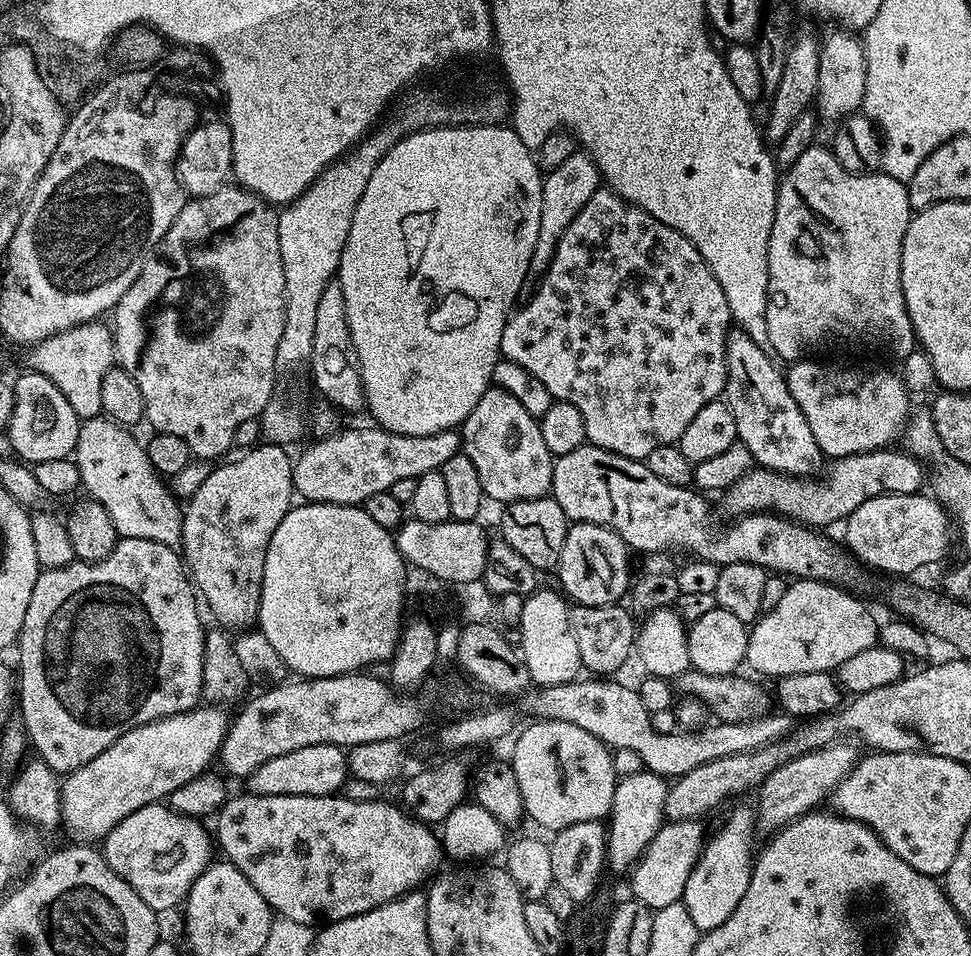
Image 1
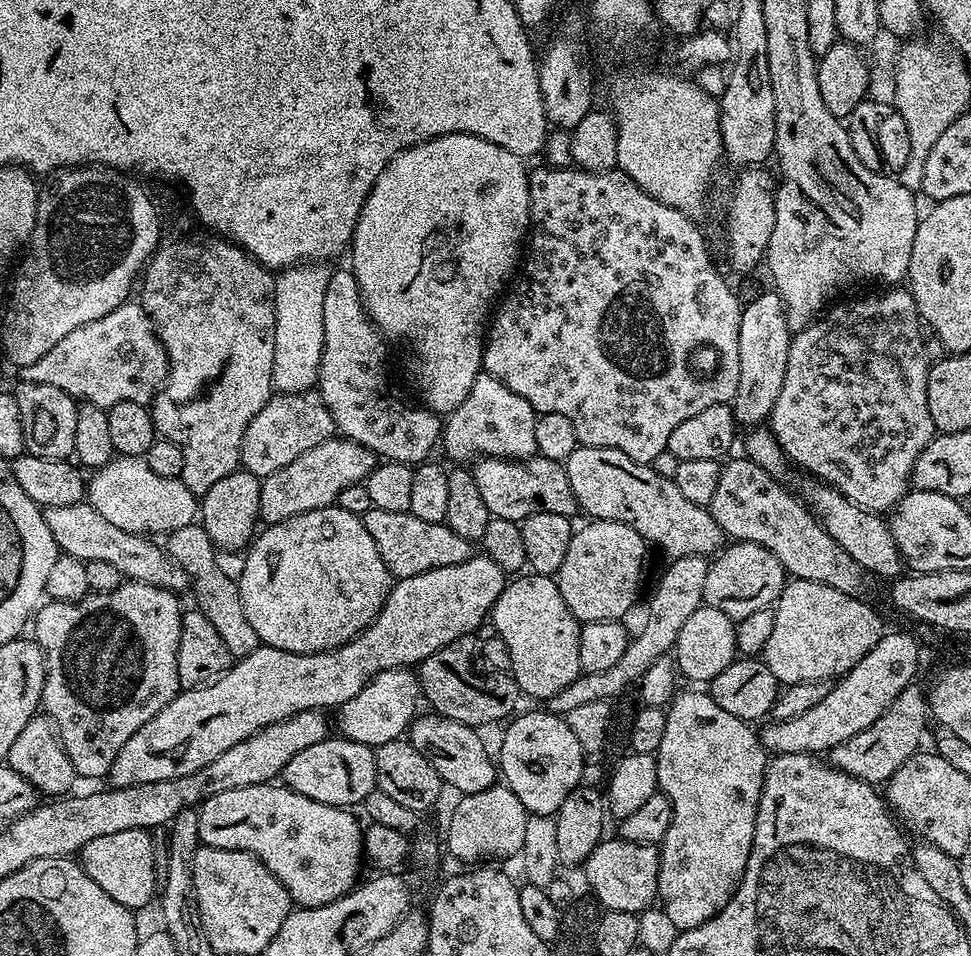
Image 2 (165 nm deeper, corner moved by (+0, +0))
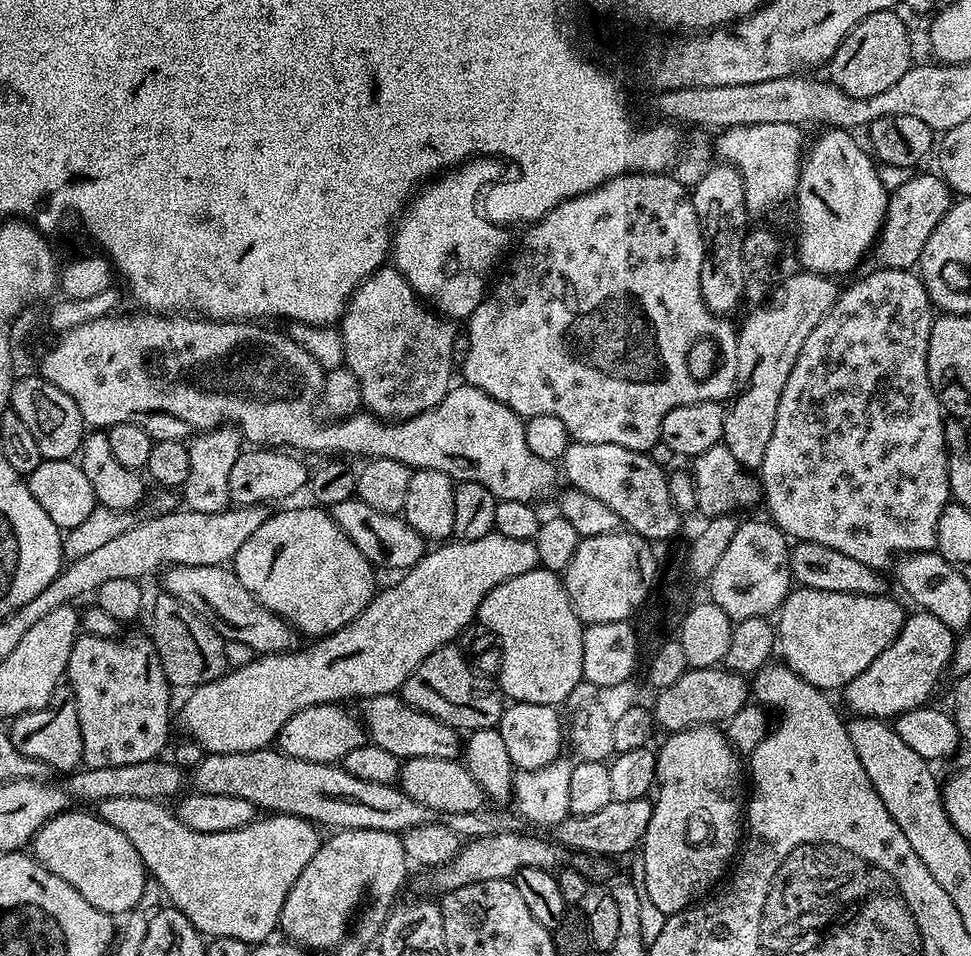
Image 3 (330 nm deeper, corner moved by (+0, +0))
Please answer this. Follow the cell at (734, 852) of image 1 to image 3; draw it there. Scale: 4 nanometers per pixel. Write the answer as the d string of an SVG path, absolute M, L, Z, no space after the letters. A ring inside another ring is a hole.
M696 725L673 732L666 739L657 751L656 793L650 823L640 847L640 859L644 868L644 894L669 916L691 907L700 894L721 878L727 866L729 869L740 842L744 797L739 757L721 729Z

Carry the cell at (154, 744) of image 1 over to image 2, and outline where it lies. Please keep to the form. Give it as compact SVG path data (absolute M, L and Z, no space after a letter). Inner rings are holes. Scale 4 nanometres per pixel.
M473 554L469 556L466 562L462 562L458 566L442 566L435 568L429 572L422 574L414 574L413 576L405 576L397 579L392 586L392 592L386 598L386 602L382 606L379 614L370 622L369 628L362 630L350 642L346 642L342 646L338 646L329 652L315 652L314 654L298 654L297 652L278 652L274 648L267 646L261 647L255 652L246 654L243 658L237 659L229 668L227 674L220 677L219 680L214 681L212 684L207 684L201 688L190 688L182 690L172 699L168 705L162 710L158 710L158 714L154 718L150 718L150 722L146 726L142 726L138 732L130 734L130 742L124 744L122 750L118 750L118 754L114 758L114 766L110 766L107 774L107 779L114 788L125 788L126 786L138 786L141 780L169 780L170 778L182 778L187 772L197 772L202 770L204 764L209 764L212 757L218 754L226 754L226 750L230 746L234 746L238 740L245 740L250 738L253 732L262 730L266 726L270 726L274 722L282 722L286 718L290 718L299 712L306 710L331 710L339 709L343 701L354 698L354 694L358 690L362 690L364 685L368 684L375 678L378 673L385 668L407 668L410 662L419 662L425 660L429 652L437 652L442 650L444 644L454 642L454 638L459 636L469 635L470 630L476 630L480 623L485 623L486 614L491 613L492 603L500 596L500 589L502 587L502 579L505 577L505 572L500 569L498 562L494 562L490 557L483 554Z

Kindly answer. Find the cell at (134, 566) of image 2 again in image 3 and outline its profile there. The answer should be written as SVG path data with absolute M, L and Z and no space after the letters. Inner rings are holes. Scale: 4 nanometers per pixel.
M173 564L172 567L163 569L163 576L163 591L178 598L178 602L190 606L190 610L194 610L203 620L207 620L212 629L223 636L225 641L246 642L246 646L250 646L253 654L262 656L291 652L301 647L301 633L278 614L262 606L262 602L258 602L254 594L246 590L246 586L242 586L242 582L231 567L219 564L214 566Z

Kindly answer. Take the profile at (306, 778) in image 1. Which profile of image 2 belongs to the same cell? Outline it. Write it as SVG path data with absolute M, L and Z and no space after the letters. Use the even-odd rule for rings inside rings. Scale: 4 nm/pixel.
M332 734L315 746L306 746L306 750L294 754L294 758L286 762L279 779L283 787L294 790L314 802L351 809L352 804L363 805L366 794L376 788L376 749L362 742L345 740Z

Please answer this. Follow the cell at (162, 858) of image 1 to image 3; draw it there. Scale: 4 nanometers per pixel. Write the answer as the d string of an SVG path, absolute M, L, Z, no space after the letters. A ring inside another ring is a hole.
M69 810L53 816L36 831L30 841L31 855L58 878L70 882L90 906L109 914L127 914L142 895L146 869L138 850L130 846L130 838L99 815Z

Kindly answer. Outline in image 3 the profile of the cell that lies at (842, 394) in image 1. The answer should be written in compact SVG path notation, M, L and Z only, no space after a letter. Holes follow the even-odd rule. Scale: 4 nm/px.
M877 267L876 272L856 280L848 289L836 297L834 306L810 330L806 346L786 378L782 398L778 402L778 414L774 418L774 434L770 434L770 446L766 446L766 458L762 458L758 469L758 479L762 489L762 500L768 503L767 515L772 523L784 531L784 535L793 541L809 540L822 546L831 546L841 554L862 562L877 570L891 565L894 558L910 552L931 552L936 547L936 520L942 510L950 503L948 491L948 462L950 453L944 443L945 413L940 407L938 398L930 386L928 377L928 343L932 333L934 305L924 288L924 282L915 271L906 268Z

